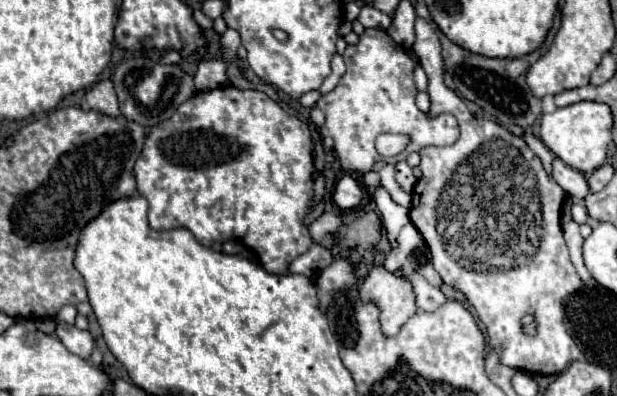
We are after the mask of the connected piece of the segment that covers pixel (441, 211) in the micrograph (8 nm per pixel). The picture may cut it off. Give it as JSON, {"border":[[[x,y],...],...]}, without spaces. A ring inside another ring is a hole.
{"border":[[[417,18],[415,22],[413,50],[429,78],[429,114],[453,114],[459,122],[461,136],[453,146],[429,146],[419,152],[419,167],[423,176],[413,188],[413,204],[409,214],[411,222],[425,238],[433,266],[443,282],[461,290],[467,296],[467,302],[475,308],[485,326],[489,350],[499,352],[499,362],[533,374],[561,374],[573,360],[585,360],[585,354],[563,328],[566,319],[561,302],[585,288],[569,260],[569,250],[563,240],[561,204],[565,192],[551,176],[547,176],[541,160],[531,152],[521,136],[511,134],[491,120],[475,120],[465,102],[445,86],[441,42],[435,26],[423,18]],[[525,316],[533,316],[537,324],[535,336],[523,332],[521,318]]]}

